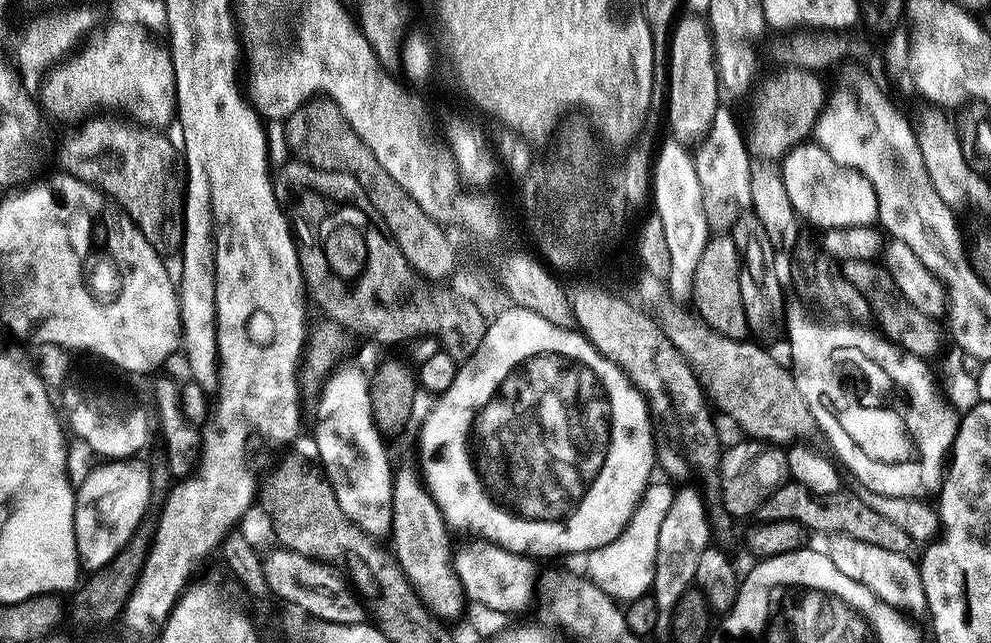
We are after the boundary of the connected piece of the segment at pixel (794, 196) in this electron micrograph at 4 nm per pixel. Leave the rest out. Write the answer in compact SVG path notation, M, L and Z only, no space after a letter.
M801 142L784 157L782 177L794 212L809 216L824 230L866 228L877 223L878 198L867 178L845 164L834 162L834 158L815 143Z

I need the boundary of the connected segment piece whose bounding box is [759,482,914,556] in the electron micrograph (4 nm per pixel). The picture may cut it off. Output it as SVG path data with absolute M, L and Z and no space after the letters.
M785 482L781 484L770 498L760 507L759 515L764 520L792 520L805 530L812 532L838 532L852 538L858 538L860 542L870 542L870 546L882 546L882 550L908 556L914 541L906 534L897 523L890 522L884 515L867 507L860 498L854 498L851 490L841 490L834 494L822 494L813 496L810 490L806 490L801 484Z

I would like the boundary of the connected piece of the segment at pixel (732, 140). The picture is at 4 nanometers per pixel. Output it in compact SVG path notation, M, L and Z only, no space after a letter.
M720 106L714 114L707 136L695 149L694 159L698 186L702 188L702 214L706 216L709 233L731 233L731 228L752 211L750 190L754 160L747 152L741 129L740 132L736 129L726 107Z

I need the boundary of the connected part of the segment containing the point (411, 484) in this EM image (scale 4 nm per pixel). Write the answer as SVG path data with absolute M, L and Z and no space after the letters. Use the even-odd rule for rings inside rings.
M397 471L392 481L391 551L416 596L433 617L440 620L463 617L466 597L453 564L453 549L448 549L450 529L445 524L440 509L432 503L427 491L418 483L417 477L413 476Z

